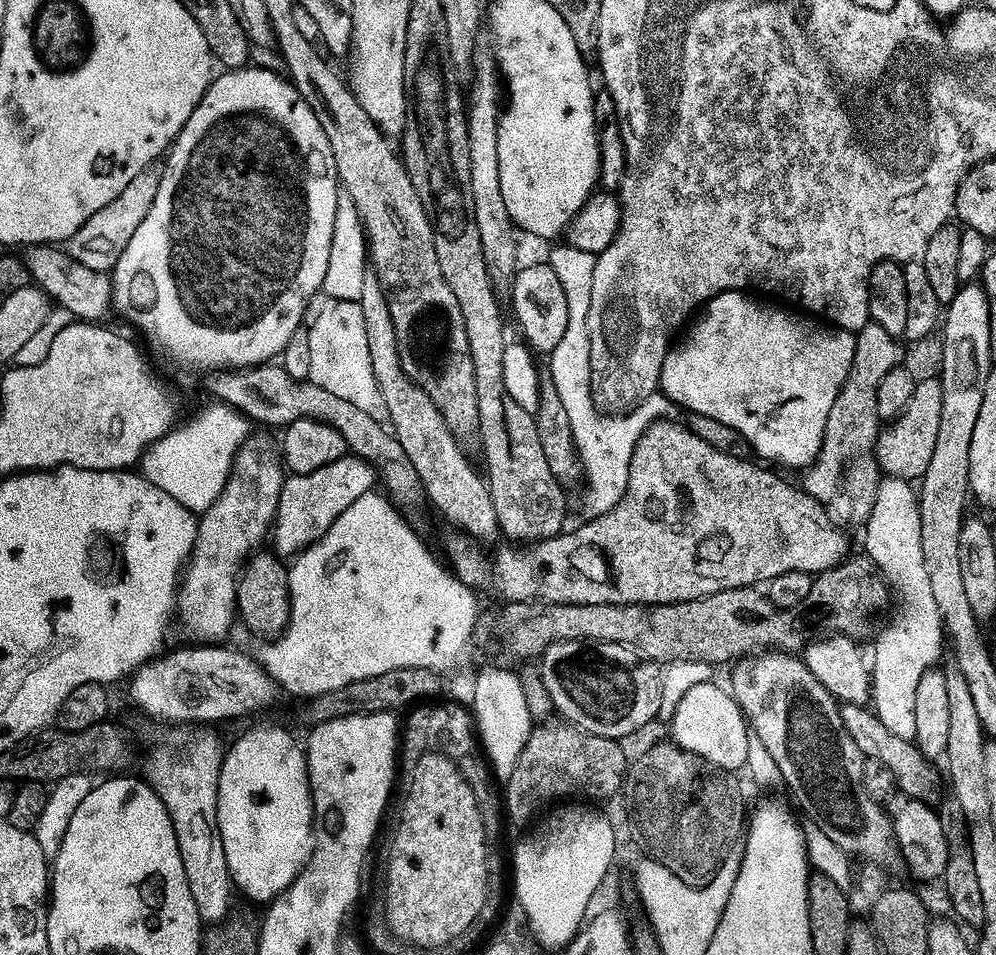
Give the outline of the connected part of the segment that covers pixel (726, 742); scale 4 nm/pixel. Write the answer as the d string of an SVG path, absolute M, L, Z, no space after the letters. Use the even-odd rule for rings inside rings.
M716 682L690 686L686 694L671 709L672 736L671 739L679 748L693 752L715 768L737 770L748 763L748 742L750 725L744 719L744 712L736 705L731 691L722 689Z

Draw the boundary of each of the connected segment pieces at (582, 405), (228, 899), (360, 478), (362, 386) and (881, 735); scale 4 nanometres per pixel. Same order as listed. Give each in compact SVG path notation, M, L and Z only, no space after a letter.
M564 242L561 243L561 248L556 246L551 249L547 264L552 267L554 274L558 274L558 282L562 282L562 292L566 294L568 321L566 334L562 334L562 342L554 346L549 359L552 361L547 361L546 367L553 375L554 386L557 387L563 406L566 406L577 454L584 467L583 479L588 482L584 508L592 516L601 516L615 506L618 498L622 498L626 490L626 482L630 474L630 454L638 438L653 420L667 417L671 413L668 411L673 411L674 405L667 396L656 394L651 397L650 402L643 405L642 410L612 415L601 412L592 387L590 333L588 333L590 282L594 282L596 256Z
M168 726L156 736L156 741L148 748L148 761L144 764L143 779L147 780L148 785L158 794L162 806L166 806L166 814L170 814L170 822L174 826L174 838L178 838L178 854L182 854L182 870L186 870L186 882L190 882L190 895L194 897L194 906L198 906L198 914L205 925L215 926L220 921L227 918L232 904L232 892L234 896L234 885L232 876L228 873L226 866L226 850L222 850L222 834L218 830L218 774L224 761L226 751L225 741L220 741L220 736L212 726Z
M346 454L310 474L285 475L282 494L276 511L276 522L270 533L274 551L281 558L292 558L312 544L317 544L330 526L362 494L373 491L378 484L378 472L361 456Z
M329 299L320 308L308 328L311 365L308 379L330 390L330 394L346 398L346 402L373 414L382 408L382 397L370 364L370 346L366 342L366 322L359 303L354 300Z
M841 703L839 714L842 715L842 724L846 732L853 738L854 744L858 746L859 752L866 758L877 760L890 770L894 776L897 789L906 794L905 797L911 800L918 800L924 803L937 803L942 794L941 786L944 786L942 774L935 769L935 763L928 760L917 747L915 741L902 738L893 734L869 707L854 703Z

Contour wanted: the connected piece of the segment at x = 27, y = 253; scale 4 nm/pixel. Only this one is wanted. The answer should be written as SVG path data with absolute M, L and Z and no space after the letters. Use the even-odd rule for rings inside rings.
M51 244L25 247L22 259L31 283L43 288L69 317L80 322L100 322L108 311L113 311L112 277L109 273L90 270L90 266L82 266L82 262L69 256L63 247Z

